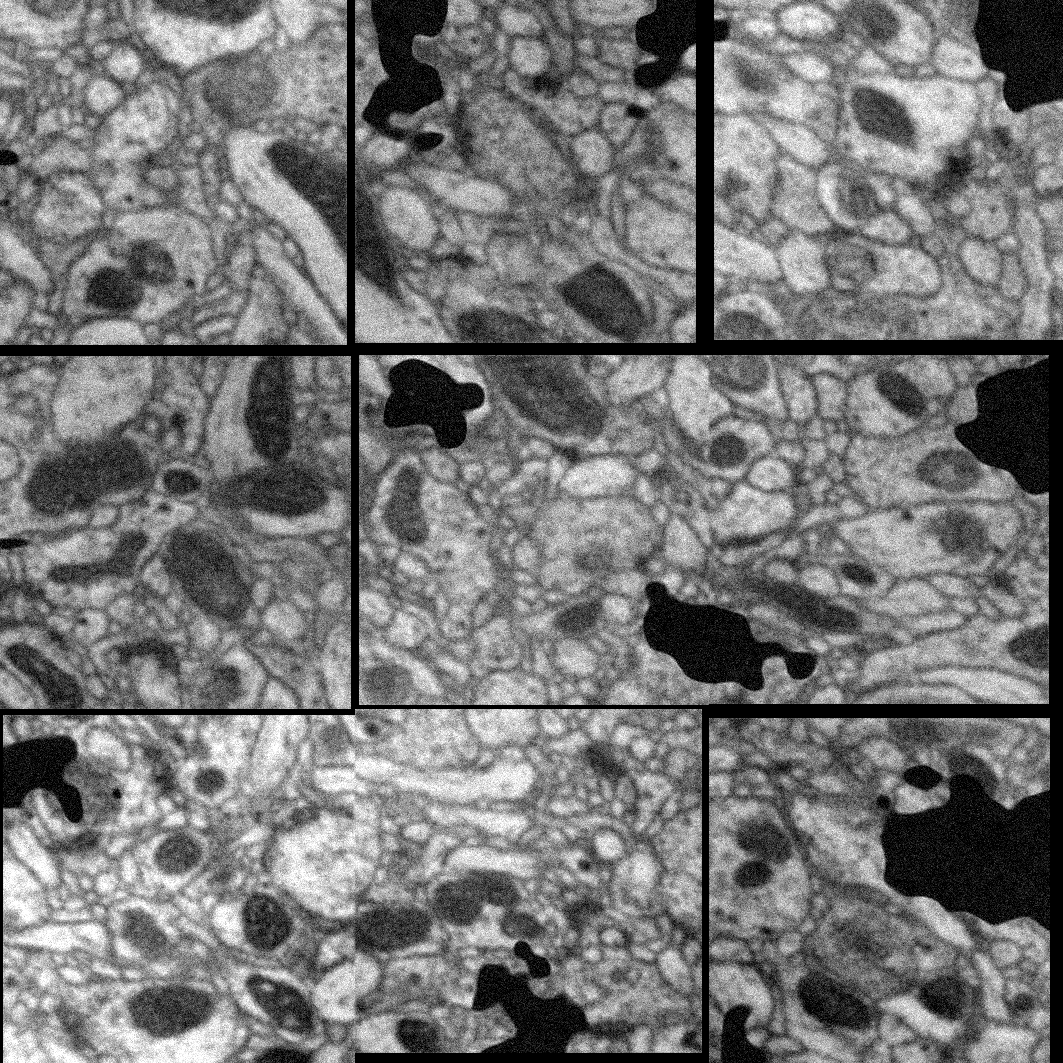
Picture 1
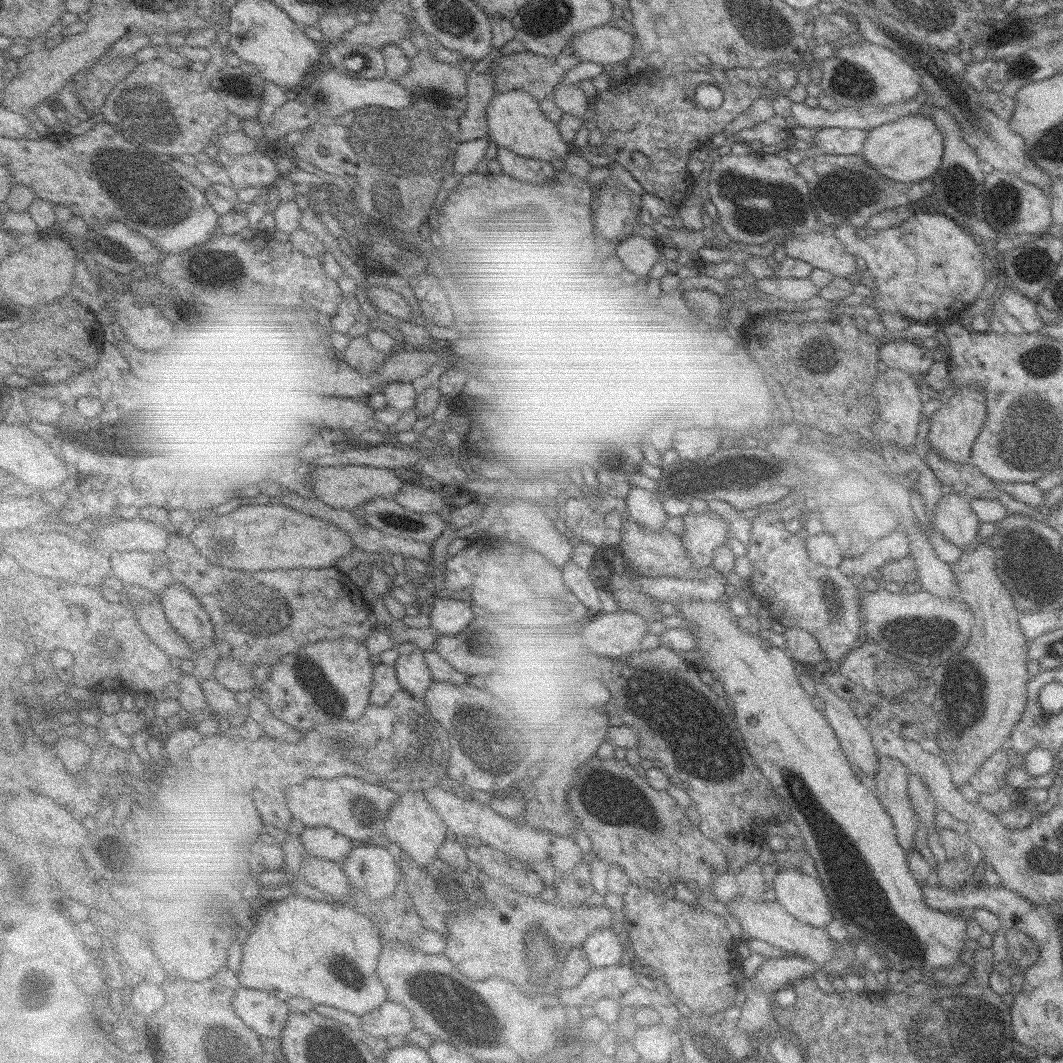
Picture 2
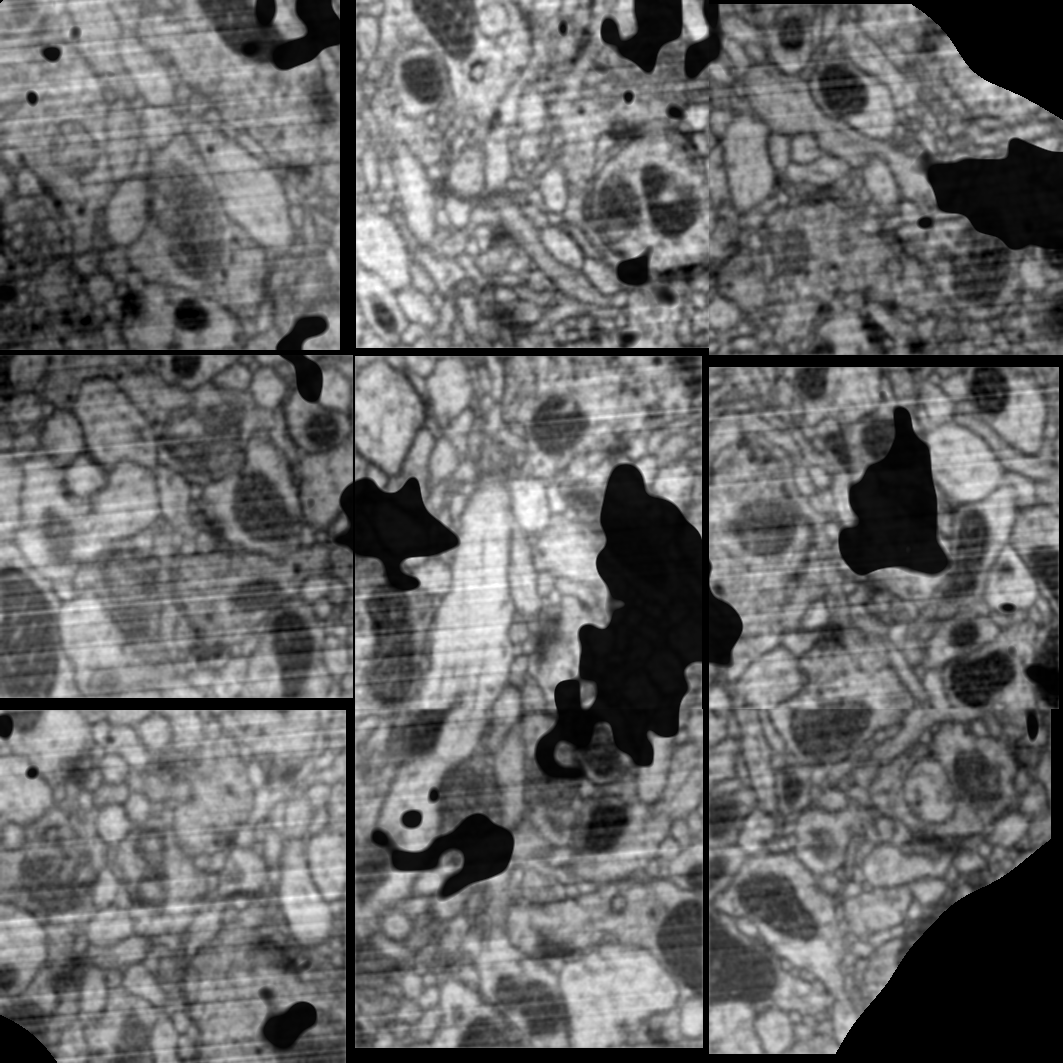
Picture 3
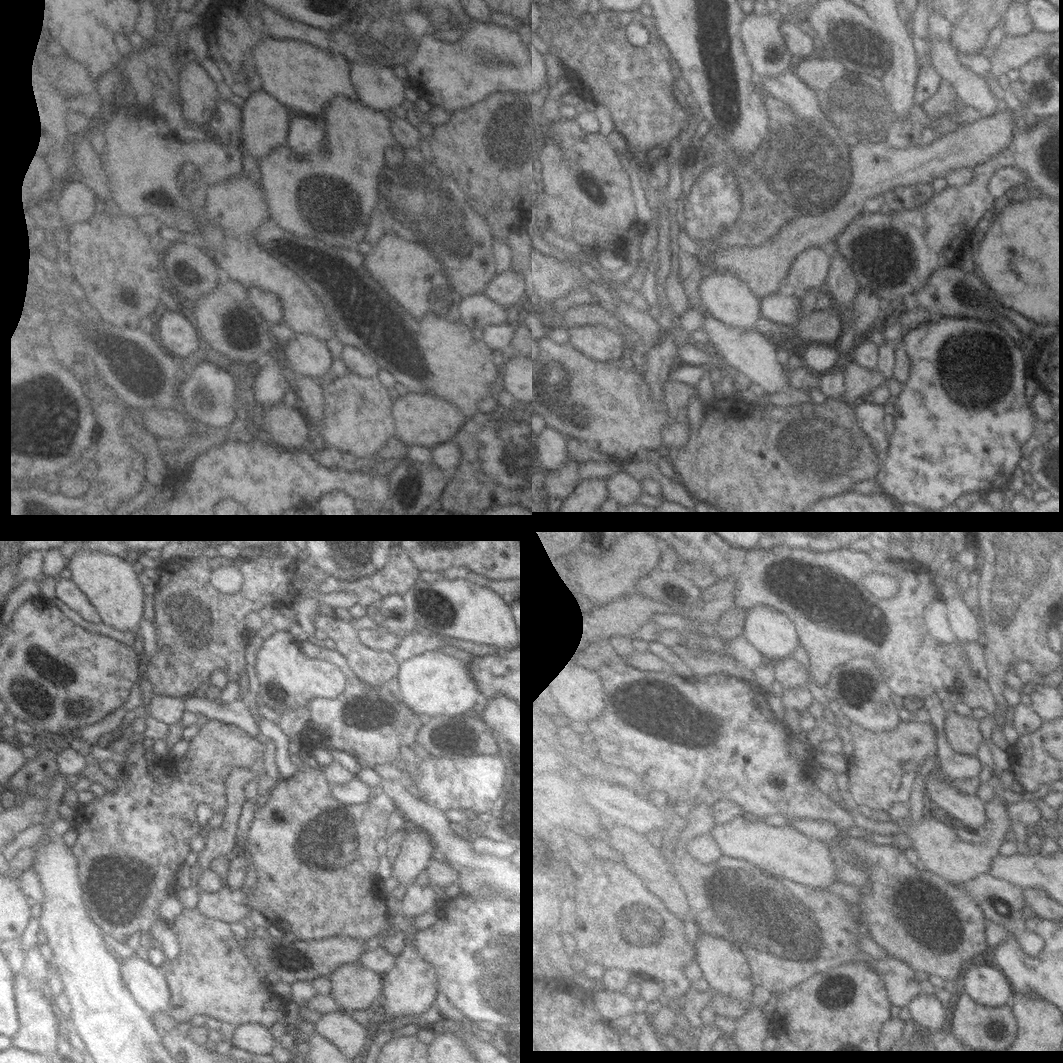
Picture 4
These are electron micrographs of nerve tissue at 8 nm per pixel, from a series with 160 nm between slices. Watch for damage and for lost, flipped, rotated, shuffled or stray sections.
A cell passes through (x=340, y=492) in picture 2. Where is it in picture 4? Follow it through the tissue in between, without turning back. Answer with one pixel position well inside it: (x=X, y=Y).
(x=940, y=849)

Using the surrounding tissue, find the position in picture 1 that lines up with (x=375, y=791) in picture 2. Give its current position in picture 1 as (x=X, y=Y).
(x=846, y=285)

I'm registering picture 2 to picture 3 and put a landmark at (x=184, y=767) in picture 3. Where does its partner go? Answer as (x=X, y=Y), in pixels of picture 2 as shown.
(x=651, y=954)

